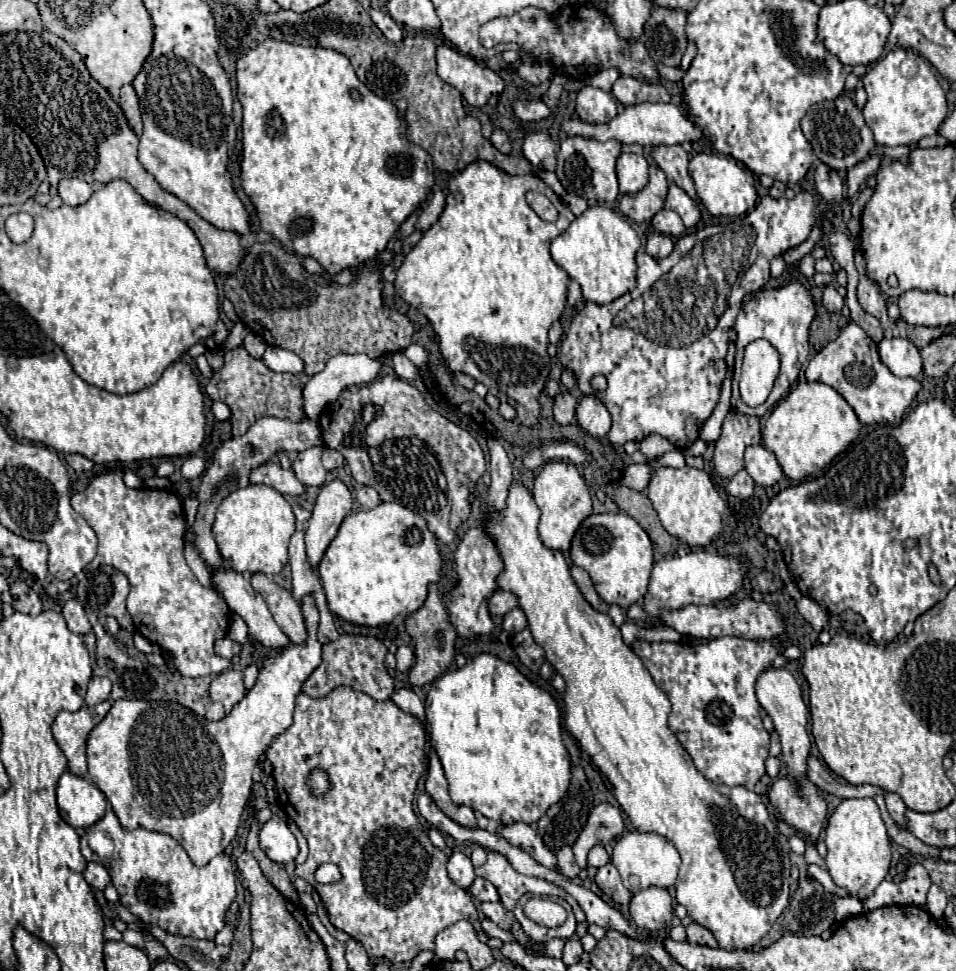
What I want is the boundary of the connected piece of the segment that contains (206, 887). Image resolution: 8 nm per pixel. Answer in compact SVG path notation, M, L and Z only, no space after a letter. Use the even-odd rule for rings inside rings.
M112 809L106 811L94 829L112 837L114 851L110 857L100 859L88 847L86 831L80 837L82 855L86 861L100 861L108 869L112 885L120 895L120 903L136 917L144 919L144 923L164 929L170 935L208 941L212 941L214 935L224 927L226 911L236 897L236 873L226 853L214 857L206 867L196 867L170 835L146 829L124 831Z

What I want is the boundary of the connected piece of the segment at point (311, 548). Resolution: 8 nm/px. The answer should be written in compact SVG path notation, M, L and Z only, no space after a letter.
M340 479L322 485L316 505L312 509L310 527L306 531L306 551L312 567L318 567L328 543L336 537L336 531L342 519L350 513L350 509L352 495Z

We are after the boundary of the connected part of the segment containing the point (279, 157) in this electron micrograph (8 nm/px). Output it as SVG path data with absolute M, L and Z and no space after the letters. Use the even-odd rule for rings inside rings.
M266 39L242 55L236 63L236 95L242 103L244 119L242 119L242 161L240 161L240 181L244 193L254 203L262 231L274 235L284 247L294 251L300 257L316 259L330 275L340 273L346 267L362 265L374 259L380 251L386 249L388 241L396 235L398 227L406 221L406 217L416 211L428 197L434 185L434 167L432 157L418 145L410 143L404 135L404 119L398 117L398 109L382 97L376 97L354 73L350 61L332 49L322 47L302 47L292 45L278 39Z

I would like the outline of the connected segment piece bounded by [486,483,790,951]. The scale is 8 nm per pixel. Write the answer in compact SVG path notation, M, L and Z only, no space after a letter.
M514 483L504 513L496 519L488 519L486 531L496 541L506 567L504 575L498 579L500 589L518 597L520 609L528 617L532 637L544 647L546 659L566 681L566 729L578 739L580 747L614 785L614 797L630 817L632 825L640 833L664 835L678 849L682 867L676 881L676 901L688 911L688 915L702 927L710 929L718 945L726 951L754 947L772 929L774 921L788 905L790 857L780 845L782 835L776 831L774 817L754 791L716 785L696 771L692 757L668 727L668 697L654 685L638 655L622 641L620 629L612 619L592 609L580 595L576 583L572 583L564 555L544 547L536 533L538 519L540 509L534 497L524 485Z

